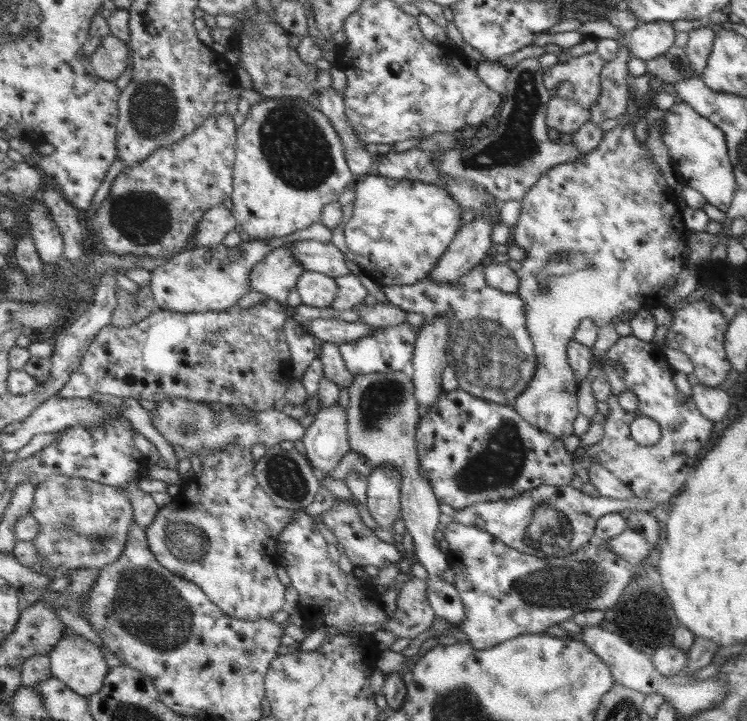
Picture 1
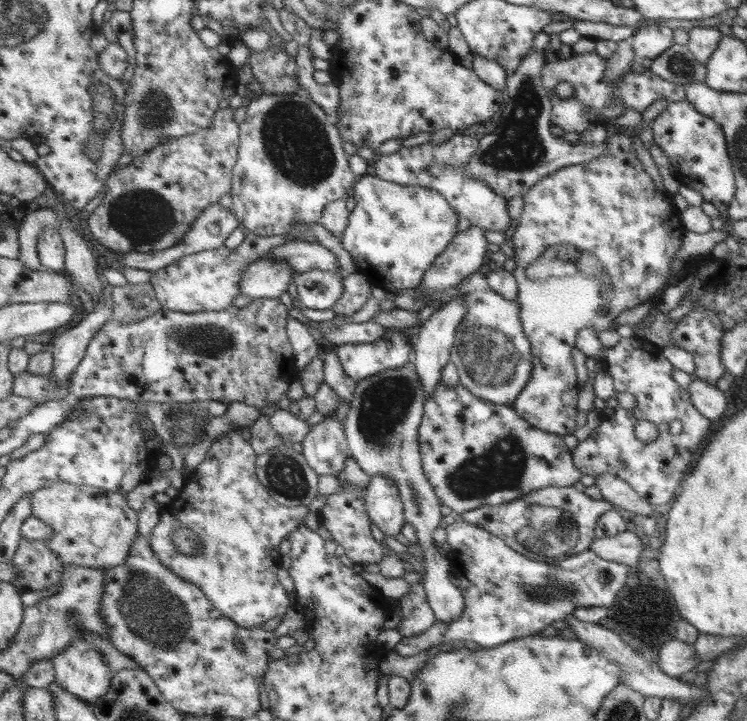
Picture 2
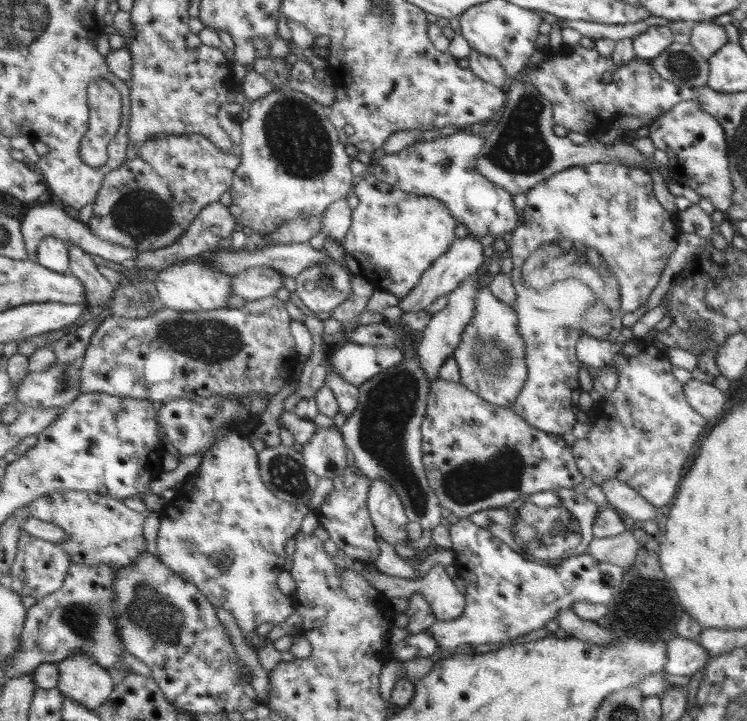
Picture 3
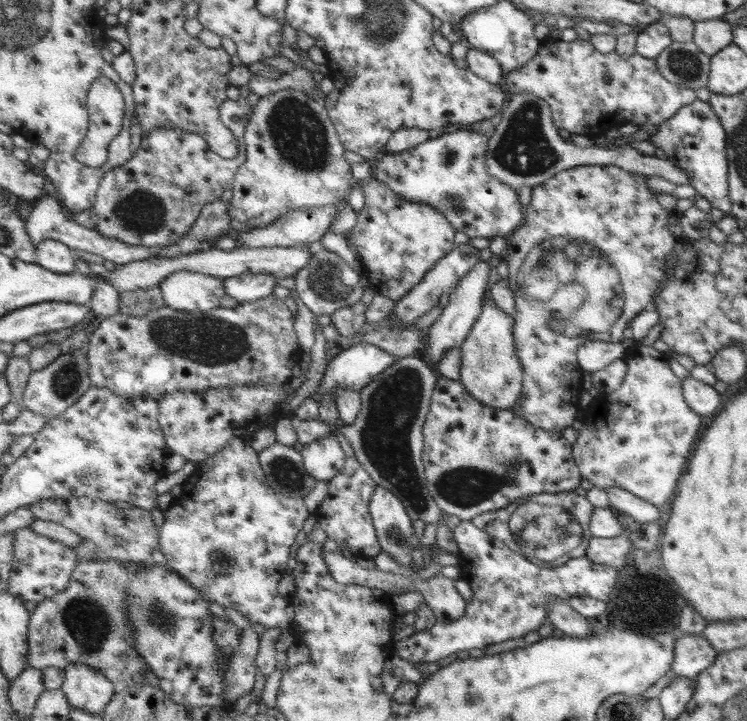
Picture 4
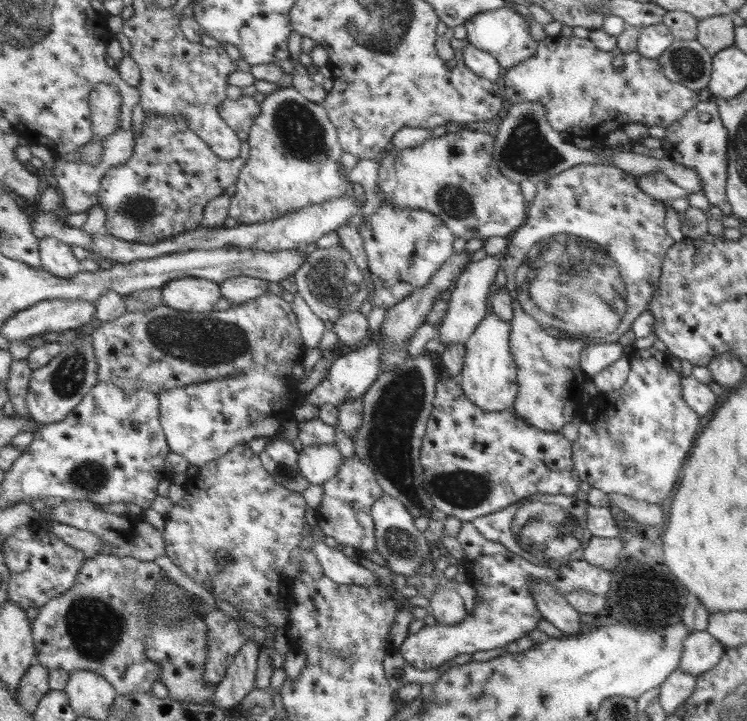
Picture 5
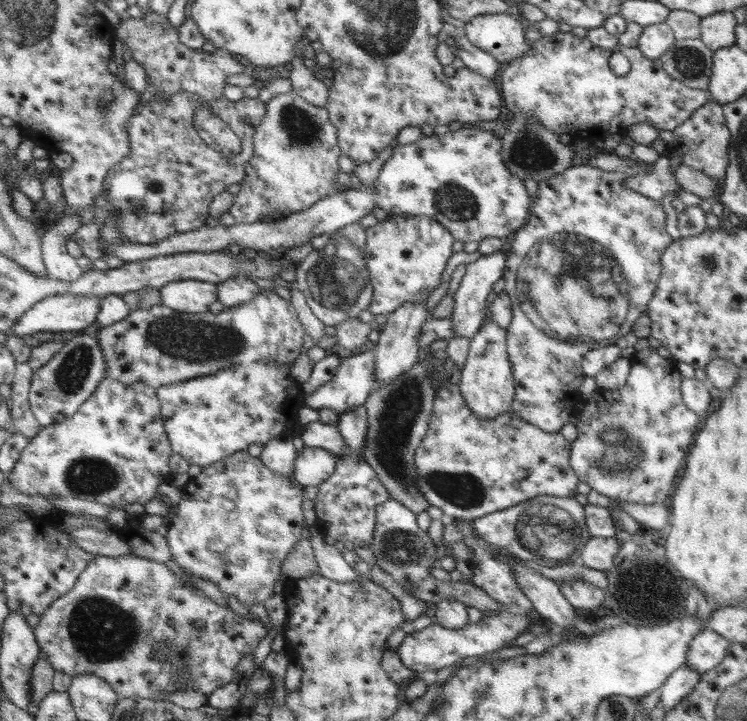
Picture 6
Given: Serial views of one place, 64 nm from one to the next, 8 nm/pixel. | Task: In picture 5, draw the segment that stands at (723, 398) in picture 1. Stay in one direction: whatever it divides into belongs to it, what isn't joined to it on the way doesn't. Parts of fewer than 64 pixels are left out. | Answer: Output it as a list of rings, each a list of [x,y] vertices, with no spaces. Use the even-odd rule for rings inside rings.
[[[681,376],[681,394],[683,402],[703,420],[703,414],[711,414],[713,406],[719,404],[721,400],[709,390],[707,384],[697,382],[693,376]]]

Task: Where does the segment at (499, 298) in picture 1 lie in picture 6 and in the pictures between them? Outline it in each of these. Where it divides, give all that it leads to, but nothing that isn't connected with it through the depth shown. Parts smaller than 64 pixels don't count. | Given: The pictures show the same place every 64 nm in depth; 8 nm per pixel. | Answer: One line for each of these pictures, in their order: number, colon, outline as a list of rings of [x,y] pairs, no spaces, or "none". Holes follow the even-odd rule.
2: [[[481,270],[465,278],[457,288],[449,288],[445,292],[437,288],[427,288],[423,284],[391,292],[395,296],[393,300],[395,306],[409,312],[421,312],[425,306],[439,306],[435,310],[439,312],[441,308],[453,304],[455,300],[463,300],[469,312],[459,326],[457,348],[455,356],[451,358],[451,362],[457,364],[459,368],[463,386],[477,398],[487,400],[491,404],[513,406],[513,402],[517,402],[519,392],[525,390],[525,384],[529,382],[533,364],[531,364],[531,342],[523,332],[523,324],[519,318],[519,302],[515,298],[505,298],[497,294],[487,284],[487,278]]]
3: [[[479,284],[477,296],[477,314],[473,322],[465,328],[463,340],[459,350],[453,358],[461,366],[463,384],[475,392],[477,396],[485,396],[485,402],[501,408],[513,406],[515,398],[519,396],[525,380],[529,378],[529,368],[525,362],[525,340],[517,328],[517,312],[511,304],[499,300],[487,286]]]
4: [[[483,298],[481,306],[483,306],[481,316],[477,318],[473,332],[467,336],[465,344],[461,346],[461,354],[463,354],[461,382],[477,402],[497,410],[511,410],[511,406],[519,398],[519,392],[525,380],[525,370],[519,362],[515,338],[513,338],[515,320],[513,320],[513,314],[507,314],[505,310],[501,310],[491,298]]]
5: [[[485,312],[485,318],[479,322],[477,332],[465,344],[465,368],[463,368],[463,388],[465,396],[477,404],[483,412],[503,412],[511,410],[515,396],[519,392],[517,384],[517,366],[513,354],[509,352],[509,322],[499,318],[495,312]]]
6: [[[489,316],[477,330],[477,336],[471,338],[471,352],[467,366],[461,370],[461,392],[473,408],[473,412],[485,420],[495,418],[511,410],[511,402],[515,398],[515,384],[513,384],[513,364],[507,356],[507,330],[493,322]]]

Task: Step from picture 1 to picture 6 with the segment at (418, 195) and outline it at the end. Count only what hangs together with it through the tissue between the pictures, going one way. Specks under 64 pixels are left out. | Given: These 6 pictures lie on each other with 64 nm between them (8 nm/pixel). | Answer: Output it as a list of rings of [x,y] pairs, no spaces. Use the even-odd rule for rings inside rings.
[[[385,212],[389,218],[379,220],[377,226],[365,228],[367,246],[365,262],[373,276],[373,302],[371,314],[391,314],[407,302],[427,300],[429,294],[441,284],[441,276],[447,270],[447,262],[453,254],[453,232],[439,220],[427,214],[401,214]]]

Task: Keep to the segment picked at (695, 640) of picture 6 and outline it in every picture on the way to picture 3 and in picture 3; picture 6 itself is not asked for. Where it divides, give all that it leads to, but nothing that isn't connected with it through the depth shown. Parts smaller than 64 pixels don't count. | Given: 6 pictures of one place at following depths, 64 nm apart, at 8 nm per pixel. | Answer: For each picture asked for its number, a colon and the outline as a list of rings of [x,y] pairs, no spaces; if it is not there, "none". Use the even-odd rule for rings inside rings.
3: [[[669,636],[665,642],[665,664],[663,672],[673,676],[693,676],[699,668],[703,668],[707,660],[707,652],[699,646],[699,642]]]
4: [[[677,634],[673,642],[673,662],[669,666],[669,674],[683,680],[699,678],[699,674],[715,662],[715,656],[717,652],[703,636],[697,638]]]
5: [[[691,632],[681,644],[683,646],[677,670],[689,674],[689,678],[699,678],[703,672],[715,668],[723,654],[723,646],[707,632]]]

